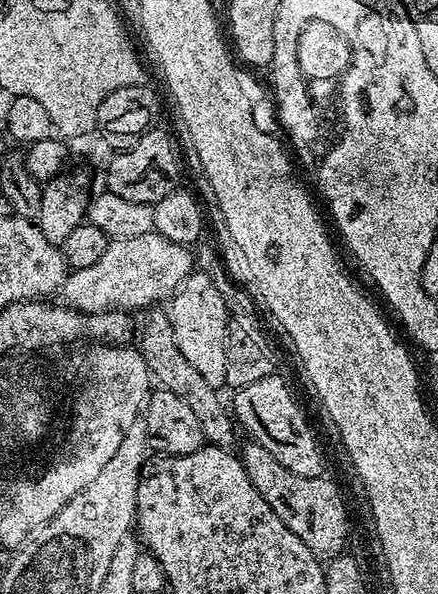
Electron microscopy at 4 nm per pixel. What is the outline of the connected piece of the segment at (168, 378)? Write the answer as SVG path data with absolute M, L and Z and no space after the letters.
M149 308L144 315L144 326L141 329L139 326L138 329L139 337L141 333L138 348L142 359L146 359L146 367L155 384L159 388L174 391L178 399L183 399L194 410L194 415L198 418L198 427L202 427L202 435L207 444L231 450L232 444L236 441L236 433L238 434L238 425L229 406L227 409L220 402L220 397L216 394L219 393L217 386L206 383L206 379L202 379L202 374L186 360L186 355L182 355L182 350L178 348L178 342L174 339L174 327L170 327L170 319L163 308Z

